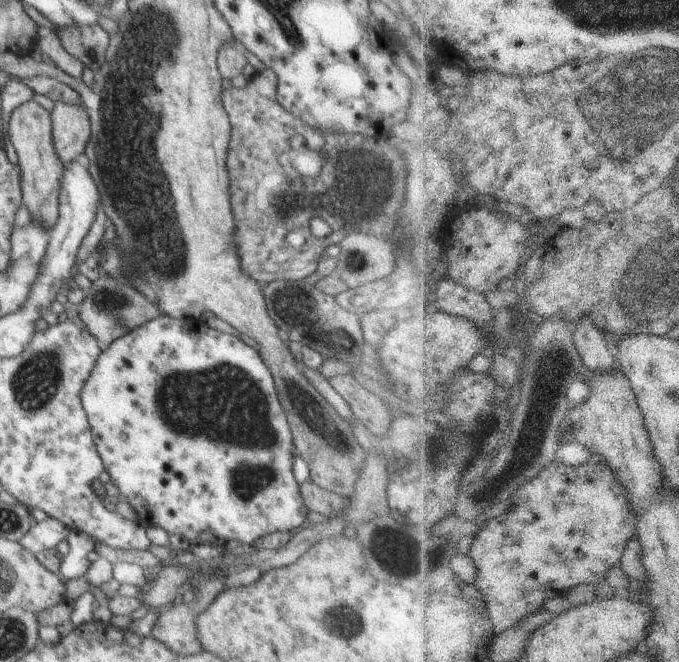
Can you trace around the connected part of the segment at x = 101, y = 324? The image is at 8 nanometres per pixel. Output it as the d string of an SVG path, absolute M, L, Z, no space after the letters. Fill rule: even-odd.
M101 274L97 280L91 282L85 299L78 306L78 313L80 320L88 326L88 331L95 335L102 347L162 314L154 303L128 284L122 276L110 277L106 274Z

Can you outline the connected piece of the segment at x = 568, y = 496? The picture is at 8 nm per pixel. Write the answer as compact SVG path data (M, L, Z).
M593 453L592 458L582 466L570 466L566 462L556 459L552 464L549 464L534 480L528 481L524 486L521 486L512 498L511 501L516 504L512 506L512 510L506 514L506 520L502 518L498 524L494 522L492 526L485 528L479 532L475 545L472 548L470 556L477 562L480 569L480 575L475 582L477 588L484 594L487 614L494 619L497 626L497 636L500 636L504 631L521 623L524 619L532 615L536 615L548 601L564 597L572 597L573 588L580 584L599 584L601 581L608 580L609 572L614 567L620 567L623 564L623 558L627 554L630 544L634 540L639 540L641 532L639 531L639 516L634 512L629 490L619 480L619 472L610 464L610 461L604 455Z

